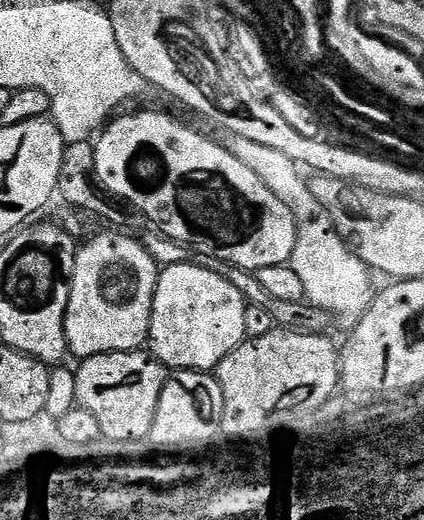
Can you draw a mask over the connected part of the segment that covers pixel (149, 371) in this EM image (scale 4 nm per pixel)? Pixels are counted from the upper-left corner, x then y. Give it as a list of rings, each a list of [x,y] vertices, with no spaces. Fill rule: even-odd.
[[[143,350],[106,352],[86,357],[80,364],[83,365],[75,368],[77,404],[97,418],[103,431],[102,439],[116,440],[119,444],[126,440],[146,441],[151,434],[157,402],[169,375],[168,369],[154,355]]]

